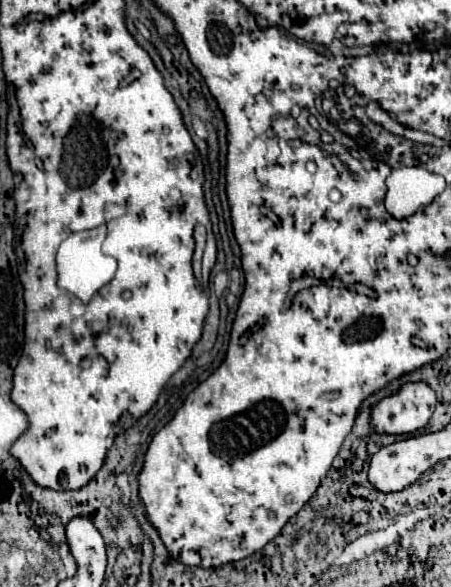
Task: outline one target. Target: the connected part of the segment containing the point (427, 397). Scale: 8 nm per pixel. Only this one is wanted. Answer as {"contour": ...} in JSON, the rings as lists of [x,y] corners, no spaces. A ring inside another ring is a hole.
{"contour":[[[405,383],[397,393],[383,397],[371,407],[371,427],[387,435],[419,431],[433,415],[435,403],[435,393],[429,391],[427,383]]]}

